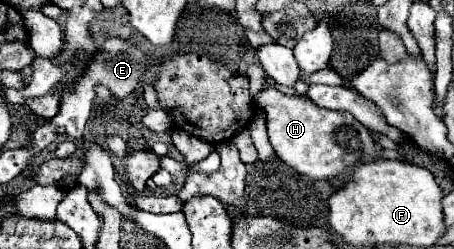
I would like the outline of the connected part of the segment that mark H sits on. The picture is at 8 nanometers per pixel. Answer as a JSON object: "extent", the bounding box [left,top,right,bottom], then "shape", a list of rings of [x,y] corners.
{"extent":[255,87,377,179],"shape":[[[267,87],[263,89],[257,97],[255,103],[259,107],[265,109],[267,113],[267,135],[271,141],[273,151],[277,153],[277,157],[291,165],[293,169],[297,169],[299,173],[311,177],[311,179],[331,179],[339,173],[343,173],[345,169],[351,169],[357,165],[357,161],[361,163],[363,159],[371,159],[377,155],[377,143],[375,137],[371,135],[371,131],[367,131],[355,117],[351,117],[351,113],[343,113],[343,111],[327,111],[319,105],[315,105],[307,95],[285,95],[275,87]]]}

